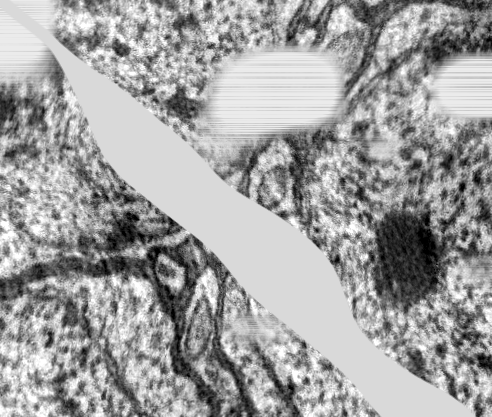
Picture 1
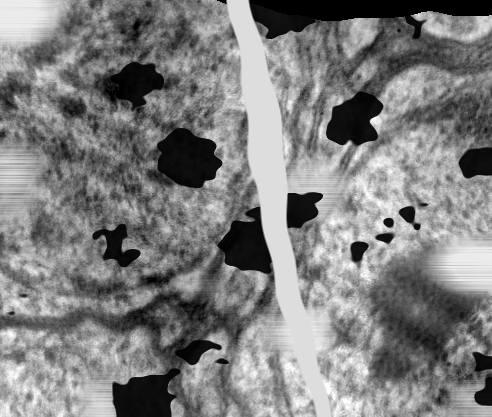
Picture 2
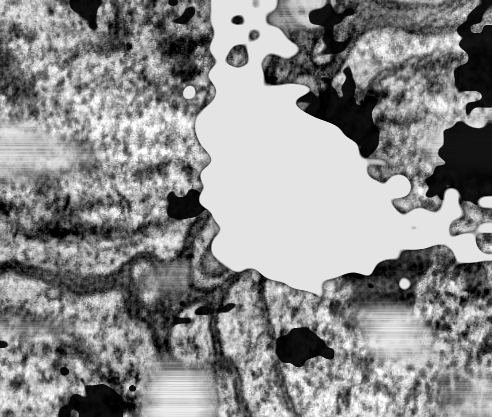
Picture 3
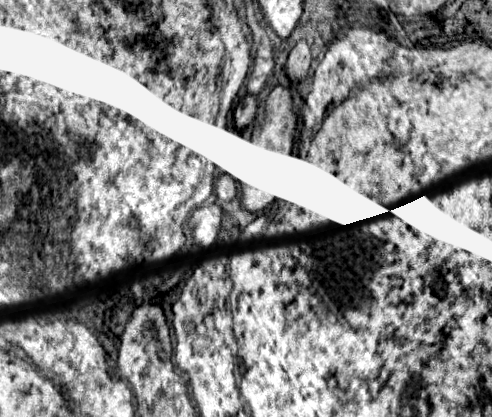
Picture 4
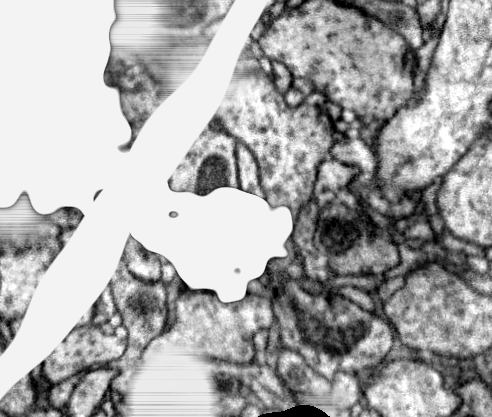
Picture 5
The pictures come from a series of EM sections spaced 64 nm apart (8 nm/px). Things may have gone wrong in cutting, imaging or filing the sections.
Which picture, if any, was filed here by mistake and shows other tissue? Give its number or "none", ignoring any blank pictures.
5

